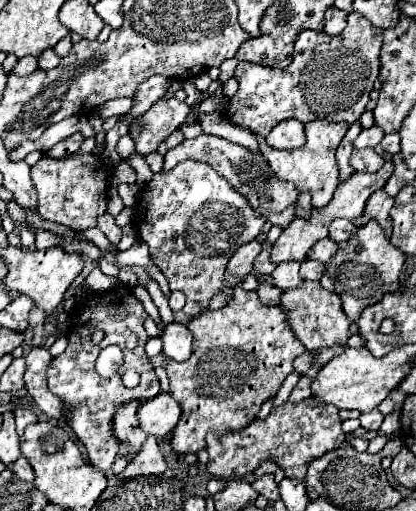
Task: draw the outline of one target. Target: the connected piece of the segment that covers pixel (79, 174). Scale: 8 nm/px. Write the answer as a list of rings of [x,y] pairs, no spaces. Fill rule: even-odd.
[[[77,153],[65,159],[51,159],[43,155],[39,163],[31,167],[31,179],[39,193],[39,215],[73,231],[97,227],[97,217],[103,215],[107,207],[107,177],[107,167],[93,153]]]

